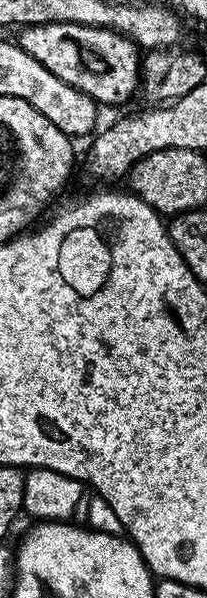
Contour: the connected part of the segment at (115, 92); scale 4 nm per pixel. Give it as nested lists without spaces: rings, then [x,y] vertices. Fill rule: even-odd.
[[[79,23],[26,25],[20,33],[21,49],[47,67],[55,79],[83,91],[102,106],[121,105],[132,99],[137,89],[137,76],[143,73],[142,54],[139,46],[123,34]]]

